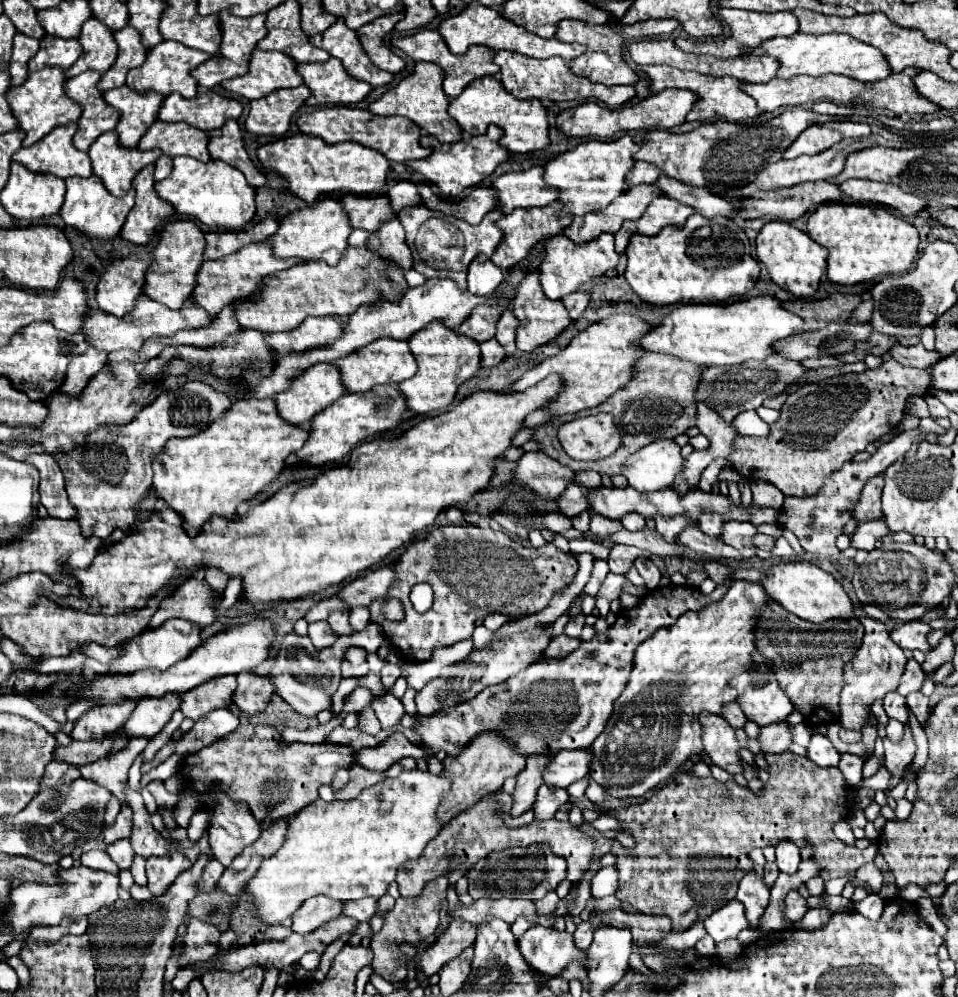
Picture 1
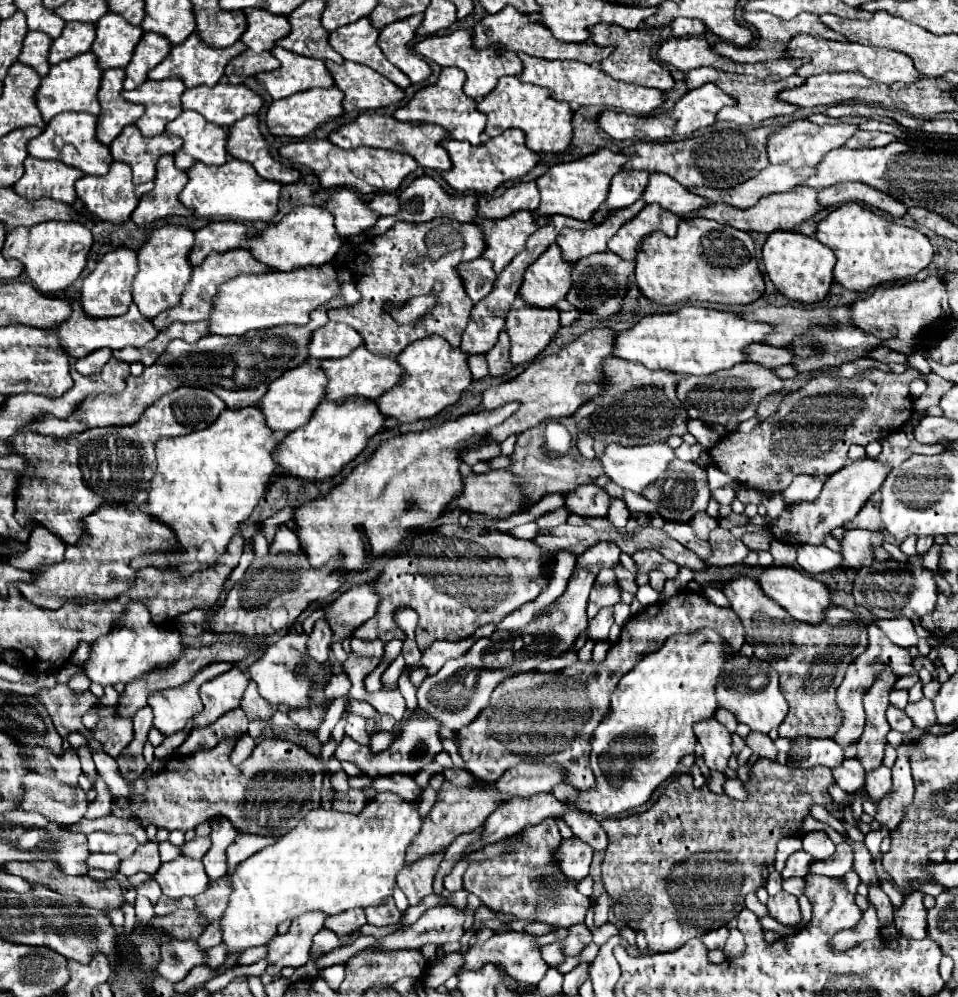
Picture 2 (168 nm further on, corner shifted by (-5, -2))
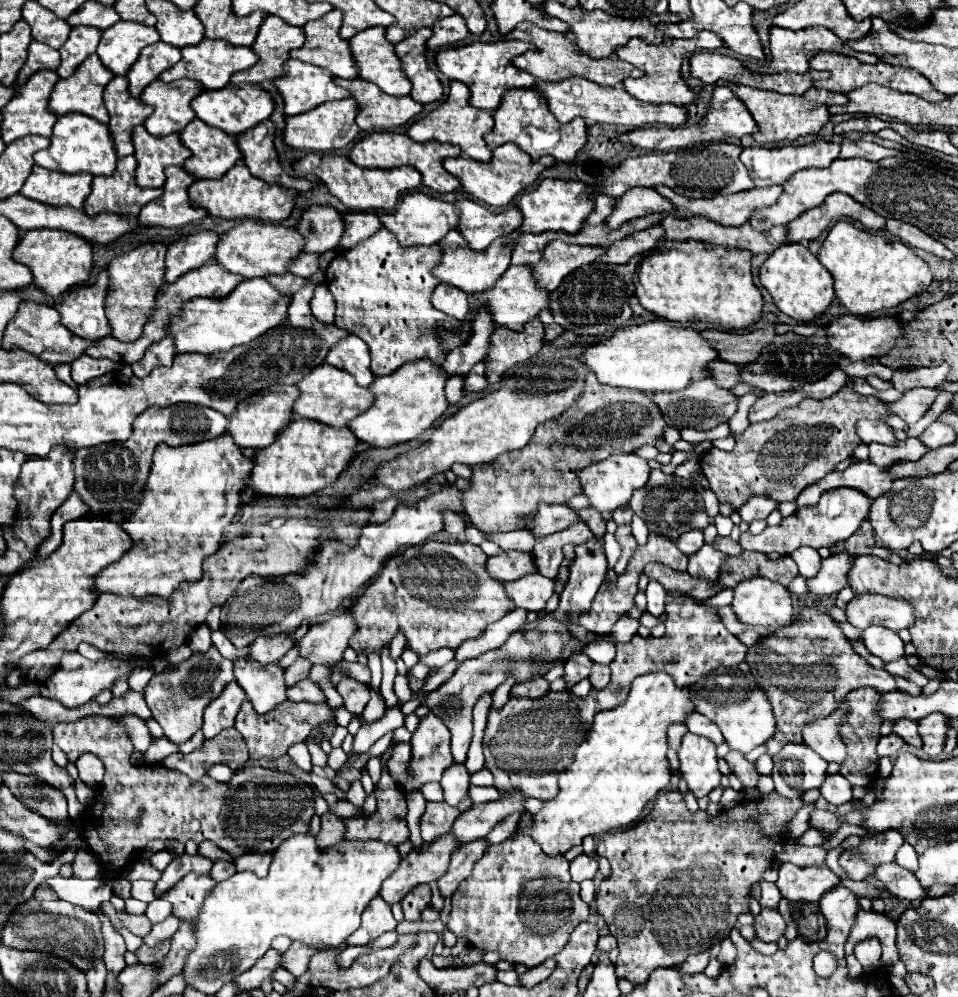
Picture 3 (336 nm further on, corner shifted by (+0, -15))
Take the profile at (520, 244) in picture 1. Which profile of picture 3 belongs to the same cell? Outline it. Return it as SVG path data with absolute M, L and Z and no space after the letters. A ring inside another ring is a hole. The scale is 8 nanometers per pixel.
M457 230L447 232L439 242L437 242L443 250L441 262L433 268L433 276L441 282L441 284L451 284L463 292L481 292L481 288L489 288L489 284L493 284L493 280L497 280L497 276L501 276L501 272L505 272L505 268L509 268L511 264L511 244L505 244L501 240L495 240L489 248L481 250L481 252L473 252L469 250L469 244L465 244L463 236Z

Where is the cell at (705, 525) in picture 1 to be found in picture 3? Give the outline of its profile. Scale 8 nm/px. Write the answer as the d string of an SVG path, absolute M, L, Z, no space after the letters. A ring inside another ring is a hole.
M689 530L685 534L681 534L677 538L677 548L685 554L685 556L691 556L693 552L697 552L701 546L703 546L703 532L701 530Z

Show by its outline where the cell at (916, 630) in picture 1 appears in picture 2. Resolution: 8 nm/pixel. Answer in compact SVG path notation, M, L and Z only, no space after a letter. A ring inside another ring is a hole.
M896 617L896 619L882 619L878 621L878 625L882 627L882 631L886 633L886 637L896 643L898 647L912 647L918 643L918 635L914 629L914 623L906 617Z

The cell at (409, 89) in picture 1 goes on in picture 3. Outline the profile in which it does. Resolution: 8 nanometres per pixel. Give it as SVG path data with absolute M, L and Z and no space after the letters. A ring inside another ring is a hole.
M451 82L451 90L449 90L449 96L447 100L437 108L433 110L429 116L425 116L423 120L415 122L411 128L409 128L409 136L417 142L427 142L427 140L437 140L437 142L451 142L451 144L457 144L463 154L467 154L469 158L473 160L479 160L479 162L489 162L493 152L489 150L489 146L485 144L483 136L487 132L491 132L493 128L493 116L485 110L479 110L479 108L473 108L469 104L469 88L463 84L463 82Z

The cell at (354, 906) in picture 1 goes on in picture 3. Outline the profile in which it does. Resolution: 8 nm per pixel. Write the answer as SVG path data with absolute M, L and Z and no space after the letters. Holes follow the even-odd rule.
M293 942L291 948L285 954L281 954L279 966L289 970L295 978L299 978L307 970L307 964L309 964L311 956L313 956L313 952L309 952L309 948L305 948L303 944Z

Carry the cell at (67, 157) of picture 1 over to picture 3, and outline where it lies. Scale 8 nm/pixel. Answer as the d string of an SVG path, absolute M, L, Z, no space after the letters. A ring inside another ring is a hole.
M79 112L61 116L53 128L51 146L47 150L37 152L33 158L37 166L51 166L51 170L59 170L67 174L89 172L93 176L109 176L117 164L115 142L111 138L109 126Z

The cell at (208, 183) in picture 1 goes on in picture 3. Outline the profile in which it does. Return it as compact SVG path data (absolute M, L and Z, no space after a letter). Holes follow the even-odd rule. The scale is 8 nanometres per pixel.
M239 162L225 176L217 180L211 180L211 178L197 180L189 188L189 194L191 194L193 204L205 208L211 216L219 216L225 220L251 218L251 220L261 220L261 222L283 222L285 218L289 218L299 192L293 188L279 186L279 184L267 184L261 178L255 178L249 172L249 168Z

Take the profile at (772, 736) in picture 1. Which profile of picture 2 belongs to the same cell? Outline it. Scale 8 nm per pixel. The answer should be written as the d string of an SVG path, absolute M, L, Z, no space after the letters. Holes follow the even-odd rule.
M750 733L746 737L746 745L760 757L772 757L772 755L778 755L778 749L774 745L774 741L768 737L768 735L762 735L762 733Z

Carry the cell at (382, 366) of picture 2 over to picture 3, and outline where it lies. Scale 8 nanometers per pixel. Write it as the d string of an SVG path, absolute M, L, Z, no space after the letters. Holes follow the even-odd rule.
M321 364L313 368L313 372L309 372L301 380L301 384L297 384L297 388L299 388L299 398L293 404L293 412L301 418L317 420L333 428L347 426L349 418L355 418L357 414L365 412L369 404L373 402L373 394L367 388L361 388L359 384L355 384L349 372L341 372L339 368L333 368L331 364Z

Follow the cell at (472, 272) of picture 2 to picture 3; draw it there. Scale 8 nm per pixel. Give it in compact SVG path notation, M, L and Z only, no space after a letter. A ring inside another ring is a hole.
M439 284L433 290L431 304L455 320L461 320L461 316L469 312L469 300L465 300L465 294L459 292L459 288L451 288L449 284Z

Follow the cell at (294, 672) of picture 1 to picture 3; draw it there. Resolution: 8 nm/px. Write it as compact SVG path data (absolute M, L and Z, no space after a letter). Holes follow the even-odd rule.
M237 658L233 674L259 714L265 714L287 700L283 670L277 664L261 666L249 658Z

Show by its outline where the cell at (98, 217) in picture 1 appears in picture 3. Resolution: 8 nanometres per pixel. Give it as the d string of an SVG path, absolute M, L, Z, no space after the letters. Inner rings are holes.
M127 156L117 162L117 170L111 176L95 176L93 192L89 194L89 200L85 200L83 210L87 214L125 214L127 210L127 216L137 216L137 212L141 210L141 206L137 204L141 188L135 184L135 168L135 156Z

